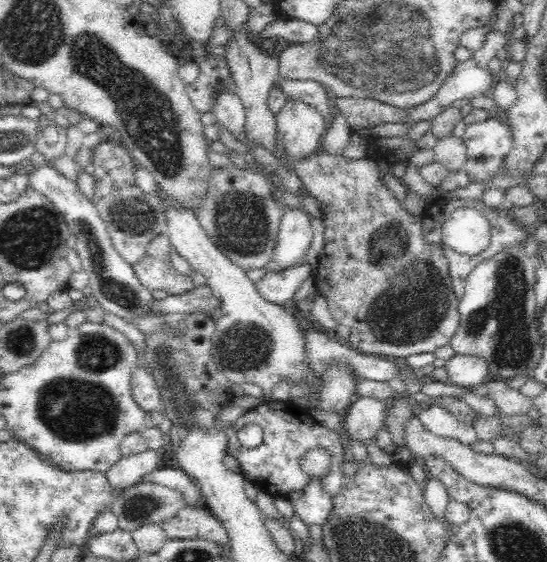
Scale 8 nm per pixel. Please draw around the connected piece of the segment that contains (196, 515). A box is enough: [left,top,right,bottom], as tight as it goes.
[161,504,229,545]

